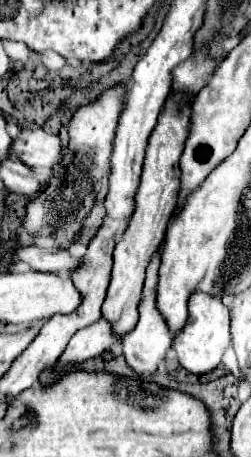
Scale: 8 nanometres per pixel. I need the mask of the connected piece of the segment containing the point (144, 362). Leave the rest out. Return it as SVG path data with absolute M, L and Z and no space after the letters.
M156 254L148 266L148 278L146 278L146 286L144 286L144 298L140 302L140 320L136 324L136 328L126 334L122 338L124 344L124 358L128 362L128 366L136 372L136 374L156 374L160 364L164 362L166 352L172 346L172 334L168 332L168 326L164 324L160 312L156 310L156 282L158 282L158 266L160 266L160 254Z

